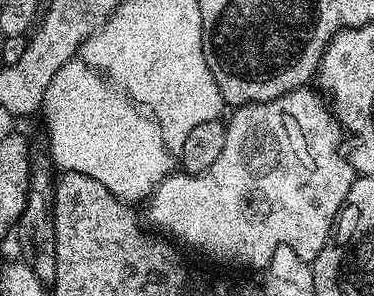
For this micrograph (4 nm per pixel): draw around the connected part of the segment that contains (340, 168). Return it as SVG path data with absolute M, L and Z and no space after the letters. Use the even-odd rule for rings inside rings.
M301 88L278 96L269 102L255 102L249 106L235 107L231 111L232 119L227 119L226 122L226 148L222 148L222 156L218 156L217 162L210 164L210 168L206 168L206 172L201 174L173 173L170 180L161 182L159 186L153 189L146 205L148 205L149 220L157 226L155 229L157 231L169 230L173 234L171 237L177 243L185 242L186 245L193 246L194 249L201 250L202 253L209 254L212 258L221 258L224 262L237 262L240 266L261 266L261 268L267 268L272 264L272 255L281 246L288 246L298 257L305 260L318 257L328 239L333 237L336 219L340 217L340 209L344 206L346 196L358 175L352 167L352 163L348 161L345 151L342 149L342 138L340 142L342 127L340 123L336 121L329 103L315 89L313 90L312 88Z

